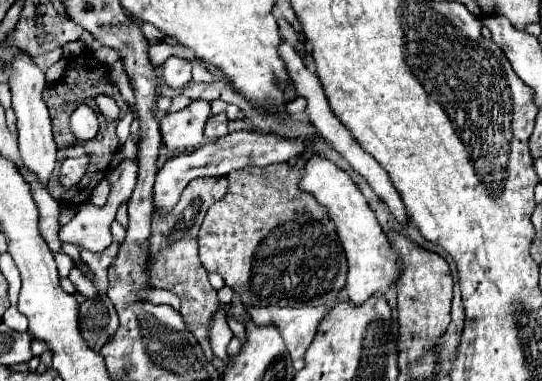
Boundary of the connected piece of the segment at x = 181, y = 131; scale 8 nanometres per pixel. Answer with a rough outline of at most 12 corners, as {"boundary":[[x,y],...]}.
{"boundary":[[208,101],[160,119],[162,143],[190,151],[204,139]]}

